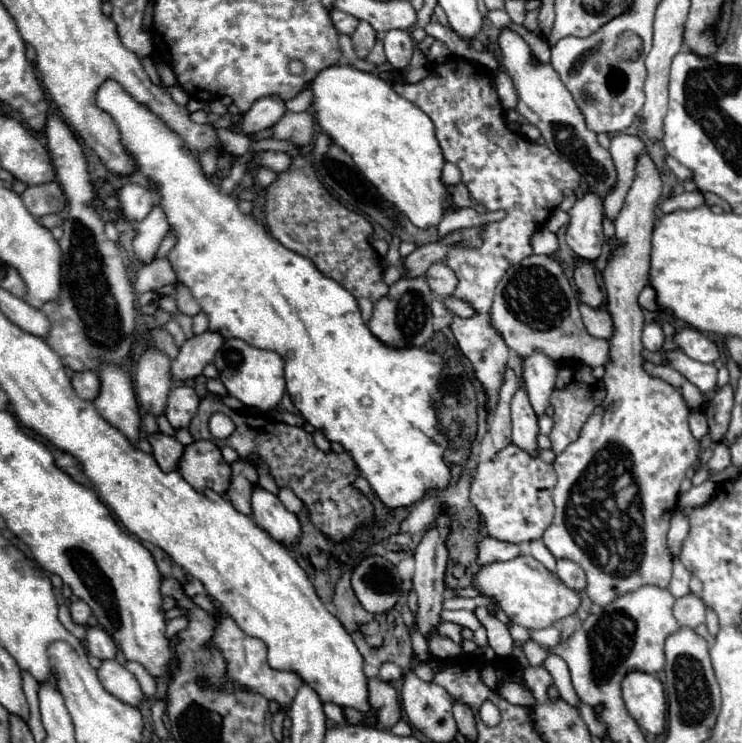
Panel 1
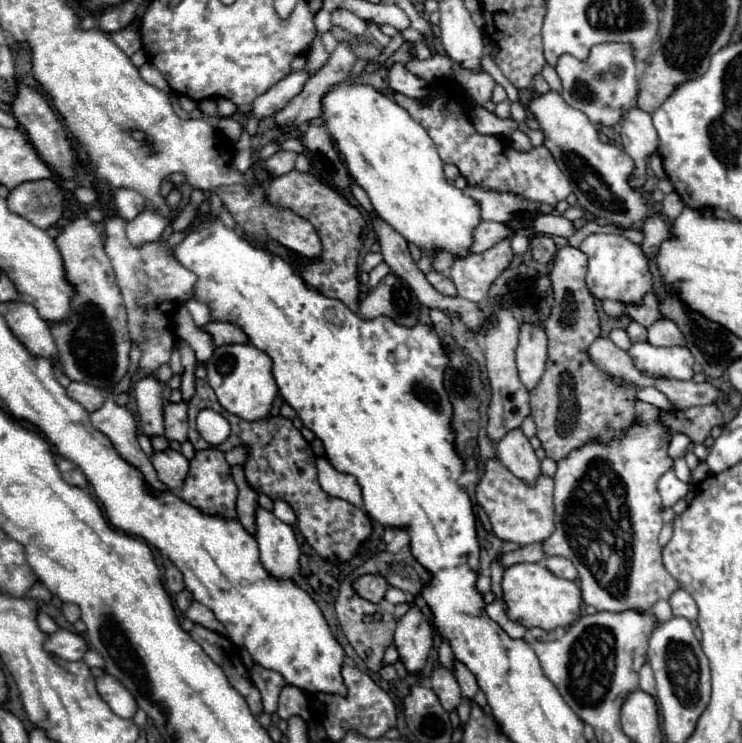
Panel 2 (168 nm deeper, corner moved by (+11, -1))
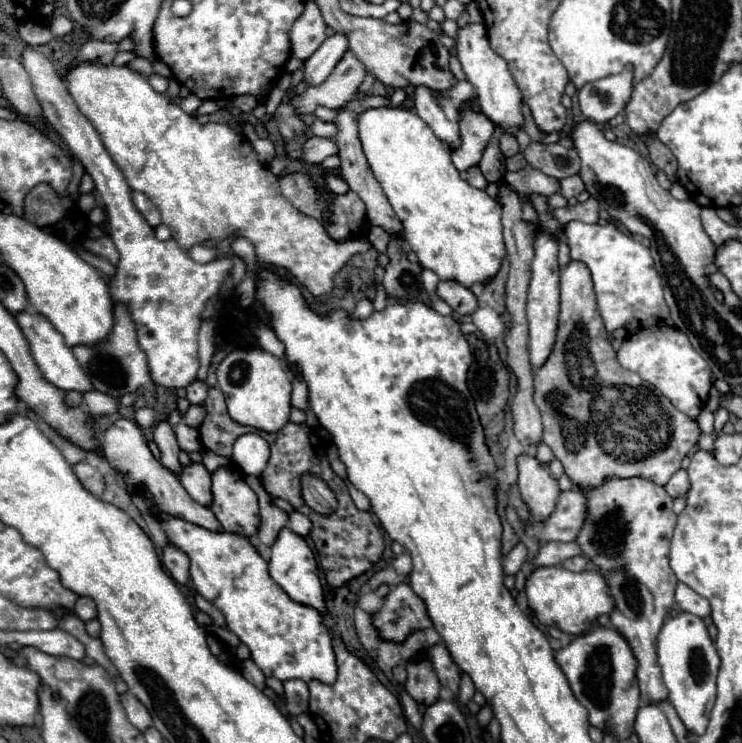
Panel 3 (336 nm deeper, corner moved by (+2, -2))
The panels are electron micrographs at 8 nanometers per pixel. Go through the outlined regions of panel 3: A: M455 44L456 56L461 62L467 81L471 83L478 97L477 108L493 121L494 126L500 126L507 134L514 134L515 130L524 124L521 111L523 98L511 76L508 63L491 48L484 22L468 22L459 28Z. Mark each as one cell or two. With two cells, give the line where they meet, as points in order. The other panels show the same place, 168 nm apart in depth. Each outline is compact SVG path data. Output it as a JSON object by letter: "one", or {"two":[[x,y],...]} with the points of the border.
{"A":"one"}

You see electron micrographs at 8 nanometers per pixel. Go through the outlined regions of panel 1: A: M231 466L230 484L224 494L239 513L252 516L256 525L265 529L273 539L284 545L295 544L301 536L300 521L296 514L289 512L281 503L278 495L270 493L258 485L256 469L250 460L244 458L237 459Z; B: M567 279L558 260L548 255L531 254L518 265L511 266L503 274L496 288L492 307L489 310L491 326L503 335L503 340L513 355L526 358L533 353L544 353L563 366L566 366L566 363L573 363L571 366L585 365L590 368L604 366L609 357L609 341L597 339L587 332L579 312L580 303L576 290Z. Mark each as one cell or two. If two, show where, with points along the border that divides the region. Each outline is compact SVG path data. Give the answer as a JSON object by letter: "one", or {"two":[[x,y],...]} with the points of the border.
{"A":{"two":[[257,484],[251,488],[250,494],[252,515]]},"B":"one"}

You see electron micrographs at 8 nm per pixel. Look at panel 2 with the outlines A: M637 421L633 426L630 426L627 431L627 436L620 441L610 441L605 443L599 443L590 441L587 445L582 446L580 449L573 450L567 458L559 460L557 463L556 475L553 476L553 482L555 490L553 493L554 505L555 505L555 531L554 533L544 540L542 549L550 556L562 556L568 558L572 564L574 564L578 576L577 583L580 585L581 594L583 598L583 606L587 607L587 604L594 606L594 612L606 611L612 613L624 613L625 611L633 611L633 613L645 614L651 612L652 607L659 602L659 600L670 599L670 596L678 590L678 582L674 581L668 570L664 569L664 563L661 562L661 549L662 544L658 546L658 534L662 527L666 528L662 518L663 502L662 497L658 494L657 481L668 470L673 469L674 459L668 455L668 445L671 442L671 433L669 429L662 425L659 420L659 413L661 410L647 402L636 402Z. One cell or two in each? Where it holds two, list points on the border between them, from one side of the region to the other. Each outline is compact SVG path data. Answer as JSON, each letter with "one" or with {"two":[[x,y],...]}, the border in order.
{"A":"one"}

